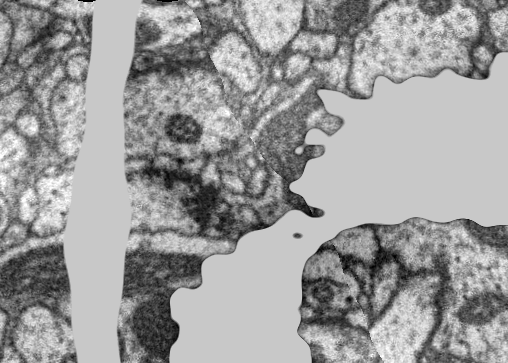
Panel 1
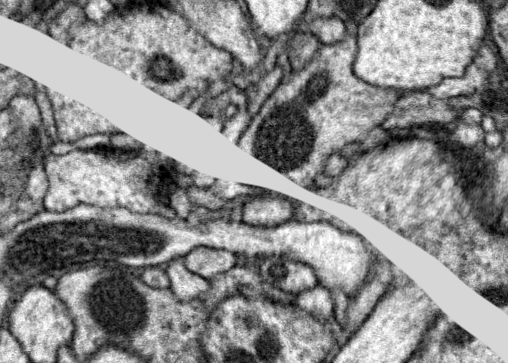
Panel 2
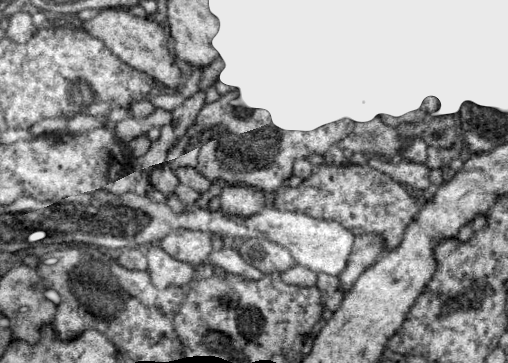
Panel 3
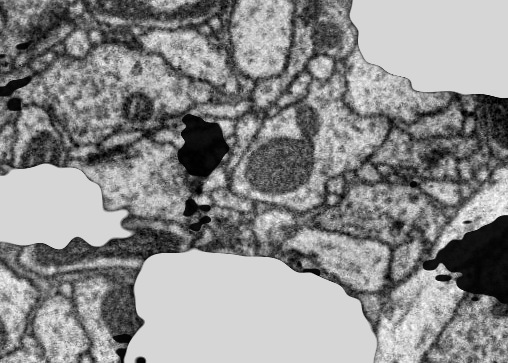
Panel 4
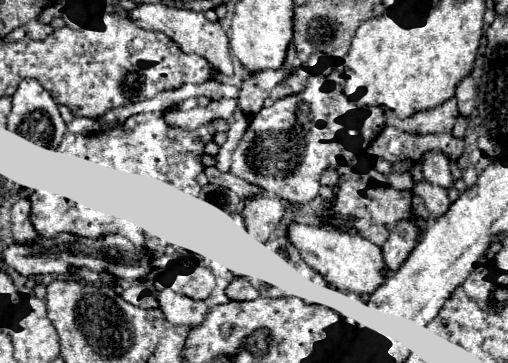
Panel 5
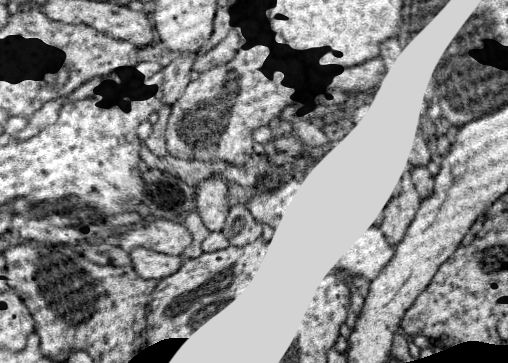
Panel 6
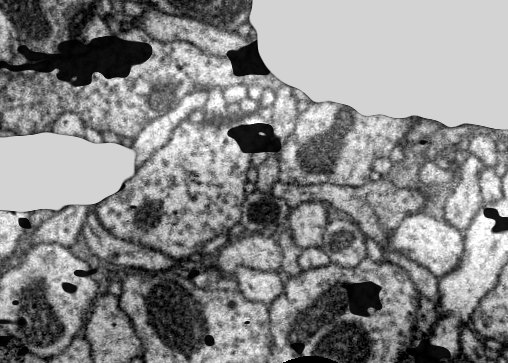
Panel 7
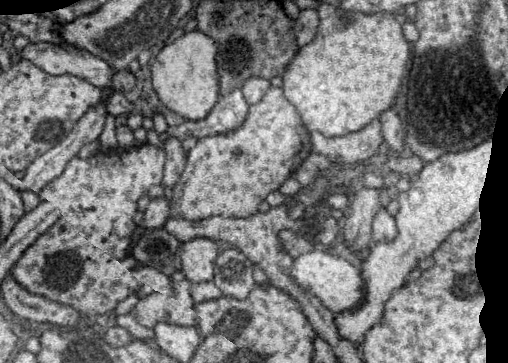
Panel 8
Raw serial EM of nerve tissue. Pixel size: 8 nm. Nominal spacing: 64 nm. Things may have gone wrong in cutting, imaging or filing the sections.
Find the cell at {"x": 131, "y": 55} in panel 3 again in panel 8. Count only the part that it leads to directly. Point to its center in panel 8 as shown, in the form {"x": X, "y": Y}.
{"x": 56, "y": 60}

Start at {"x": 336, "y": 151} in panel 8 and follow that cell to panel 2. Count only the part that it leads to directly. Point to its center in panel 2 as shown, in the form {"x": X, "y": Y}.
{"x": 476, "y": 81}

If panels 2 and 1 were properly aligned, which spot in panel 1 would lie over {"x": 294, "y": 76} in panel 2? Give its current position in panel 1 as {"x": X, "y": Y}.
{"x": 290, "y": 92}

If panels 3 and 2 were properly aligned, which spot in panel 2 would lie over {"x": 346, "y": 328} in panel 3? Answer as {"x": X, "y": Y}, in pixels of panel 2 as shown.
{"x": 361, "y": 355}

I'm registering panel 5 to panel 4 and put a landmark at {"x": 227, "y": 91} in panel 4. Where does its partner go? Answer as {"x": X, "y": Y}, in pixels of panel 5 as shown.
{"x": 225, "y": 75}

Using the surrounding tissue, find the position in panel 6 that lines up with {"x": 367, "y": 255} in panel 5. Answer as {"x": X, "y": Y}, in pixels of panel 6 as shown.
{"x": 367, "y": 242}

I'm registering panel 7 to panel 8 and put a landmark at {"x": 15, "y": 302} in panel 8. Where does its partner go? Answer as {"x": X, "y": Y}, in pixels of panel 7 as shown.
{"x": 99, "y": 247}

